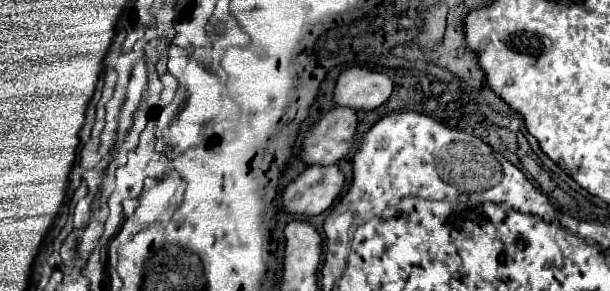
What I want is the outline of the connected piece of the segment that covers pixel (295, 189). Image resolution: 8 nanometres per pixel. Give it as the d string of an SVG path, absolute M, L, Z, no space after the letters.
M311 165L307 167L283 193L287 213L319 215L331 207L345 187L345 175L339 165Z

